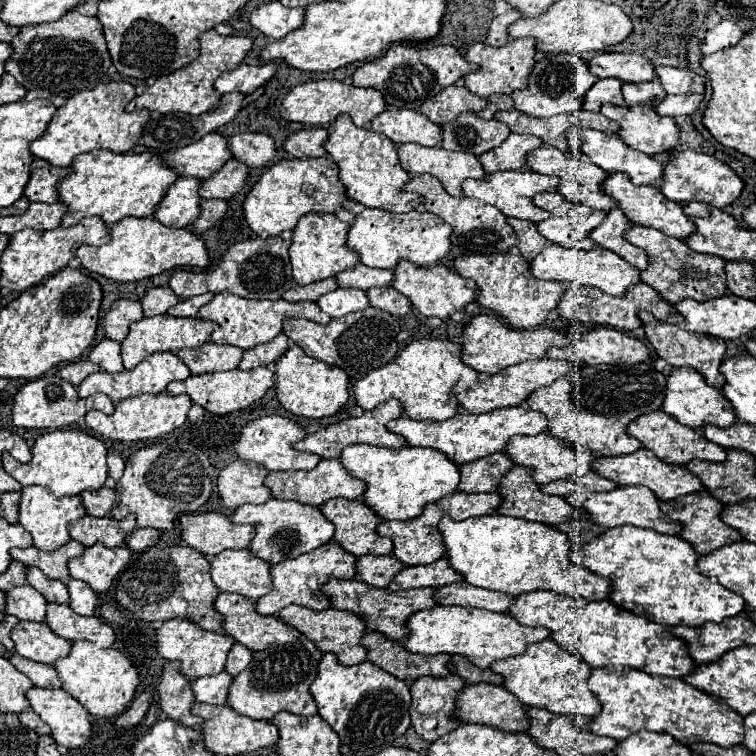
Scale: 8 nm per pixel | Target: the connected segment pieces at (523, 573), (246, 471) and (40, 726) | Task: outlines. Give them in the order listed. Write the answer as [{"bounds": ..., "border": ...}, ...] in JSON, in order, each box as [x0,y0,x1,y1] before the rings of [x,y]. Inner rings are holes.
[{"bounds":[440,514,612,600],"border":[[[502,514],[466,518],[462,522],[444,516],[440,532],[446,540],[446,554],[452,568],[462,572],[464,580],[478,588],[508,592],[512,596],[534,590],[552,590],[584,600],[600,600],[610,594],[612,586],[608,578],[572,564],[570,536],[552,526]]]},{"bounds":[218,460,272,508],"border":[[[248,460],[228,464],[218,476],[218,492],[226,508],[238,508],[246,502],[264,504],[272,498],[272,490],[264,484],[268,470]]]},{"bounds":[20,710,50,734],"border":[[[24,710],[24,712],[20,714],[20,722],[22,722],[24,726],[28,726],[28,728],[36,730],[38,734],[50,734],[48,724],[44,724],[44,720],[40,720],[40,718],[38,718],[38,714],[36,714],[34,710]]]}]

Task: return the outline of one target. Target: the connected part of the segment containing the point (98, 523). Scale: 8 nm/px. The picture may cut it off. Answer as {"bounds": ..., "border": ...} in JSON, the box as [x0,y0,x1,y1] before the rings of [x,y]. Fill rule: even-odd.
{"bounds":[70,516,136,548],"border":[[[84,516],[70,524],[70,536],[72,540],[82,542],[84,546],[92,546],[96,542],[102,542],[108,548],[116,548],[124,544],[126,536],[130,536],[136,530],[136,516],[126,516],[124,520],[116,520],[112,516],[96,518],[96,516]]]}

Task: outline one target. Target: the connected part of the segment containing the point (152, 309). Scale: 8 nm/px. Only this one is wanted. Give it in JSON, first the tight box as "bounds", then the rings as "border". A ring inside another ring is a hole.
{"bounds":[142,286,180,316],"border":[[[166,286],[166,288],[150,288],[144,298],[142,298],[142,308],[144,308],[144,316],[158,316],[158,314],[166,314],[168,308],[176,306],[180,302],[180,298]]]}

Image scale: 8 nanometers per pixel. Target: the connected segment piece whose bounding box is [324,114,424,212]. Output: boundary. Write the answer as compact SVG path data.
M340 114L334 122L334 132L326 140L326 150L340 168L340 180L346 186L346 192L352 200L358 200L370 208L384 208L392 212L408 212L422 204L422 196L406 192L404 186L410 180L410 174L400 166L398 146L374 130L358 128L348 114Z

